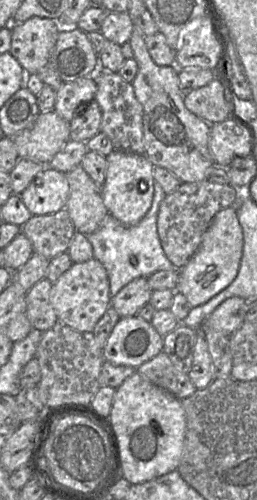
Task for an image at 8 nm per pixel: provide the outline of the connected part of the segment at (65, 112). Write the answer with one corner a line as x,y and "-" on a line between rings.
86,76
72,82
64,82
56,91
54,110
64,120
70,122
76,116
76,109
85,109
84,103
95,100
97,81
94,76

